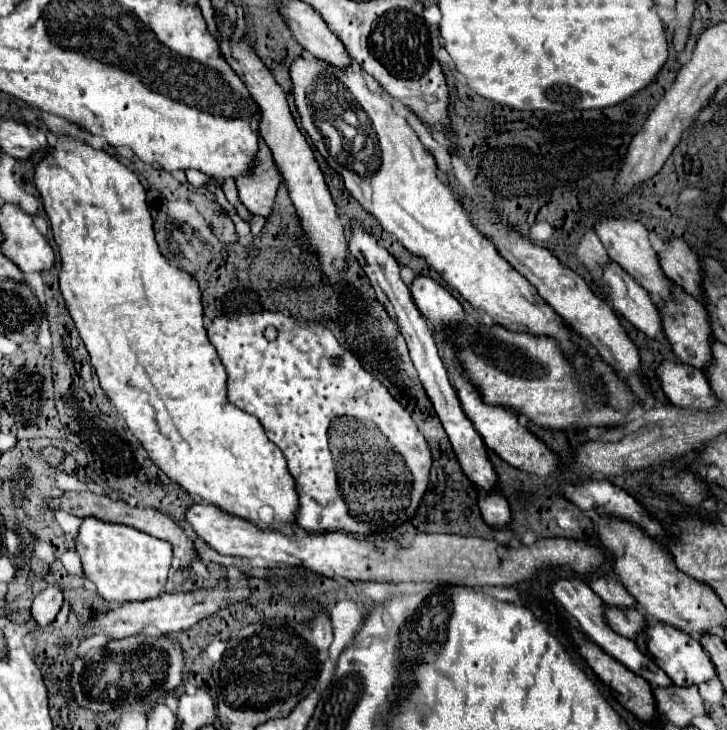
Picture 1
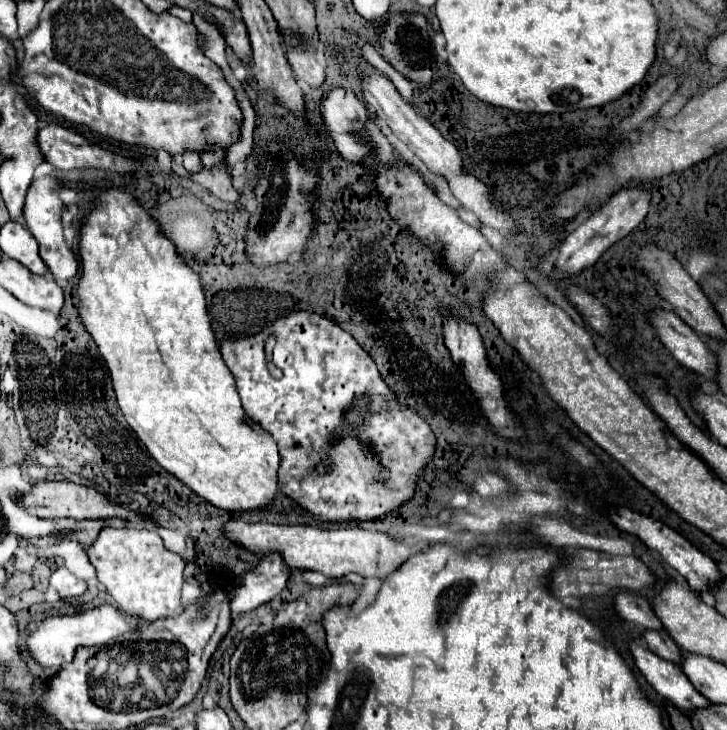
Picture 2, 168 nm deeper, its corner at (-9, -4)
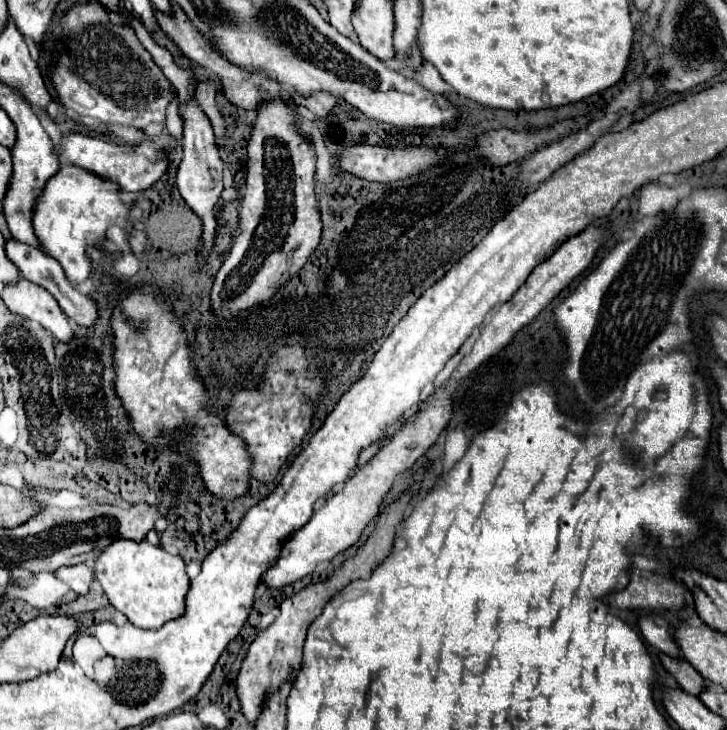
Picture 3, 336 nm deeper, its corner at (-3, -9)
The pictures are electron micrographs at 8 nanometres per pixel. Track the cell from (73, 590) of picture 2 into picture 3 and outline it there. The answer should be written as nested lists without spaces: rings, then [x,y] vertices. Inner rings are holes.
[[[71,565],[55,571],[55,577],[67,583],[77,595],[85,595],[89,591],[89,583],[93,581],[93,569],[87,565]]]

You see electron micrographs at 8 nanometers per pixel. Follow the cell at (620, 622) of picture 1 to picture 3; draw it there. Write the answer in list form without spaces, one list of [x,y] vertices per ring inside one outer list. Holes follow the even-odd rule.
[[[661,653],[659,659],[661,659],[663,667],[665,667],[665,669],[675,677],[675,681],[681,685],[681,689],[685,689],[685,691],[691,693],[691,695],[699,695],[699,693],[701,693],[705,681],[703,681],[703,677],[701,677],[685,659],[675,659],[675,657],[669,657],[669,655],[665,655],[665,653]]]

